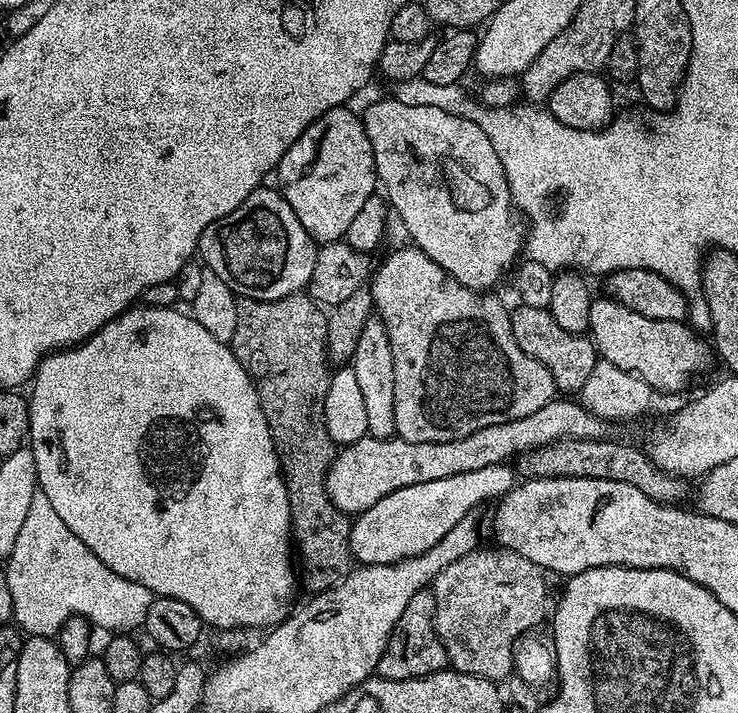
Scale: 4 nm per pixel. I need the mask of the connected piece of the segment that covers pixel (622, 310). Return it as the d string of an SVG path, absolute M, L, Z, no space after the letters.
M604 294L590 306L588 332L596 351L606 362L634 372L657 393L676 392L688 384L688 372L698 372L708 364L710 348L700 341L701 333L684 320L655 320L638 314Z

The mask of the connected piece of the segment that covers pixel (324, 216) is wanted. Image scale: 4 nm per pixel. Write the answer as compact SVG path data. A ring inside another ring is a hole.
M348 106L331 108L310 122L304 133L285 150L278 169L279 192L284 195L286 202L290 202L290 210L294 210L306 234L310 234L310 238L320 246L343 241L350 230L350 222L354 222L366 198L373 196L378 188L370 138L366 138L363 119L357 113L355 116L350 109Z

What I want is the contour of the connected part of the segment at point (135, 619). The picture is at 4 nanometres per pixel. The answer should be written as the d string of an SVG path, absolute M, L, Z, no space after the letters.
M39 490L30 502L26 522L18 534L18 542L14 542L14 550L6 559L6 565L8 569L3 569L2 575L10 586L12 620L15 627L28 636L55 637L72 617L85 617L89 625L105 628L108 634L128 634L133 631L131 628L143 629L150 602L154 599L154 593L146 590L146 586L130 582L130 578L122 578L107 568L88 549L86 542L82 542L82 538L75 536L70 526L58 518L54 506L50 506L50 498Z

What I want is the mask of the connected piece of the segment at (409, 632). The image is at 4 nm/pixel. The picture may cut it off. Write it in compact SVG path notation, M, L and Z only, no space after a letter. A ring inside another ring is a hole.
M431 587L418 590L406 610L402 610L402 618L394 626L390 638L386 642L386 650L378 662L375 675L384 680L417 680L435 672L445 671L448 655L436 633L436 595Z

